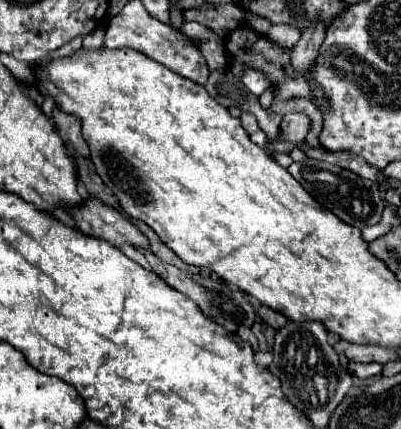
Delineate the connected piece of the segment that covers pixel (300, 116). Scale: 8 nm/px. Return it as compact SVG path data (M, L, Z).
M291 113L283 117L283 137L267 145L267 151L291 151L297 143L305 141L311 129L311 119L305 113Z

